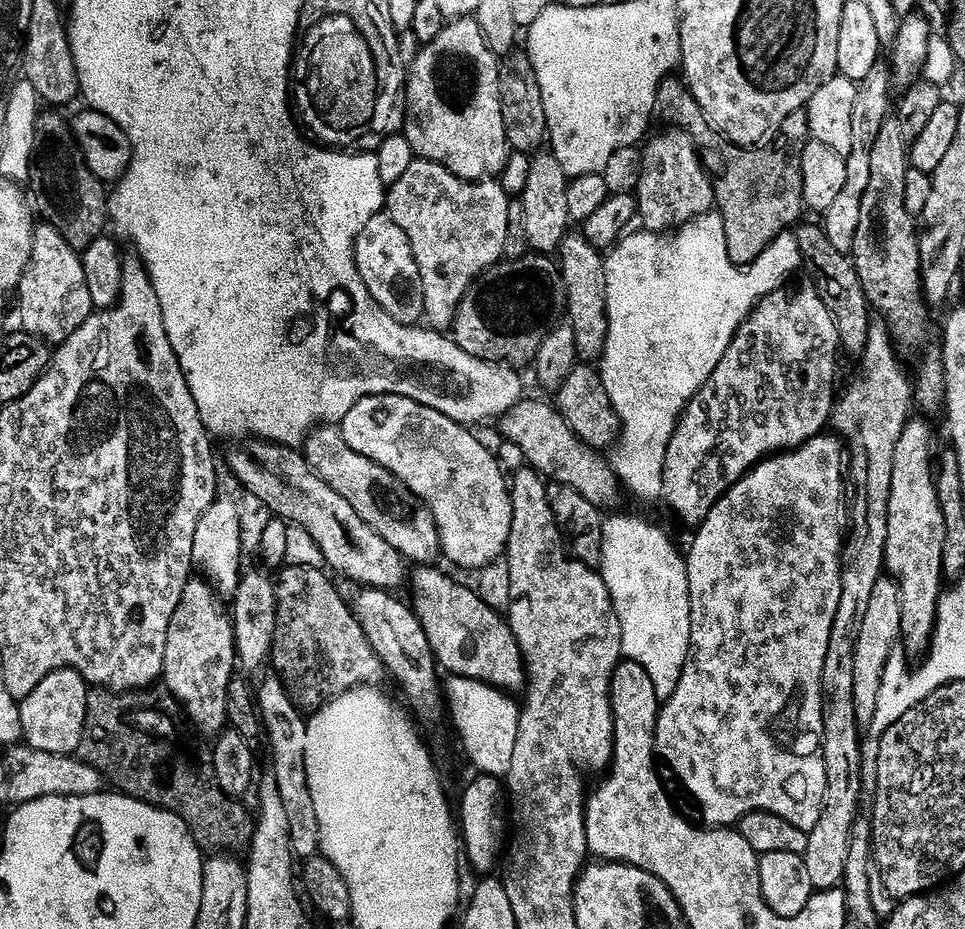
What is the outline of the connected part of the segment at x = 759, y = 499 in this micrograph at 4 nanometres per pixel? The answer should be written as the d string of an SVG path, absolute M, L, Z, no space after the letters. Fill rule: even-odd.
M821 434L815 436L813 440L807 440L801 448L794 448L787 452L770 456L766 460L761 460L755 468L750 469L737 484L732 485L727 492L723 493L723 495L703 513L702 519L699 521L699 523L701 522L700 529L697 530L696 537L693 538L692 545L688 548L688 568L686 564L686 620L687 623L689 620L692 625L690 625L689 628L687 625L686 628L686 655L683 657L680 674L676 678L676 685L667 699L665 699L669 700L661 706L660 713L654 717L656 726L655 755L658 757L659 763L664 763L665 766L672 771L673 778L688 791L688 796L696 803L696 808L700 811L701 818L709 820L707 823L711 825L713 829L723 829L725 826L735 825L738 818L744 817L750 812L768 812L770 815L777 816L784 820L785 825L792 827L793 824L796 828L804 828L803 830L815 828L816 823L822 818L822 805L826 800L826 797L824 797L826 765L823 759L818 755L822 748L822 740L821 737L816 737L816 732L812 729L812 720L808 717L808 711L812 708L812 700L814 704L814 701L821 693L820 667L824 665L824 655L828 653L828 639L833 630L833 620L836 617L837 606L840 601L840 549L842 547L842 532L840 536L840 495L846 492L846 484L840 481L840 448L842 452L842 444L835 435L832 435L833 437L828 435L829 434Z

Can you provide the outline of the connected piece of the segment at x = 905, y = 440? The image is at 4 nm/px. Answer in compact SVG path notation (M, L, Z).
M911 419L894 448L890 482L886 485L885 536L883 556L885 569L898 587L901 611L900 633L905 650L921 655L929 645L936 621L936 606L941 595L941 557L938 551L940 498L936 496L930 470L930 430Z

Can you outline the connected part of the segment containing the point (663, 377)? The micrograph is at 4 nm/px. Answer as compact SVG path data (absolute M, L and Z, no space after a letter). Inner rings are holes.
M705 214L671 234L648 232L644 236L625 235L603 261L606 331L603 349L598 356L598 384L618 421L616 455L612 462L610 460L610 468L615 479L628 488L648 488L651 484L653 487L659 481L662 455L680 412L708 380L708 375L714 371L752 309L772 292L781 291L791 272L801 271L802 249L791 231L780 233L772 243L764 240L766 250L756 260L748 256L751 264L744 267L736 265L736 256L728 256L732 248L724 251L722 234L726 231L728 216L719 224L715 215Z

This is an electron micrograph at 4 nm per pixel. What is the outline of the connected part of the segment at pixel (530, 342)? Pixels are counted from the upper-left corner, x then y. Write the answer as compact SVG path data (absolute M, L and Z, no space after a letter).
M507 260L501 261L499 264L492 265L483 273L483 275L476 278L473 281L473 284L469 287L467 291L467 299L468 296L472 299L472 308L466 309L462 316L460 315L453 321L452 331L454 330L454 334L451 333L451 340L454 344L459 346L460 349L463 350L464 353L470 354L471 356L479 356L488 361L490 364L495 364L497 366L505 366L504 364L525 364L527 365L529 361L532 360L536 350L540 346L540 341L542 337L545 335L546 327L544 328L544 323L548 320L548 292L544 289L544 280L542 277L536 273L536 268L532 264L526 264L522 260L516 260L514 262L507 262Z

